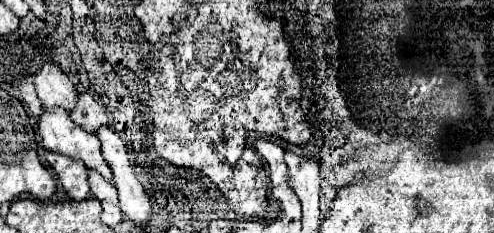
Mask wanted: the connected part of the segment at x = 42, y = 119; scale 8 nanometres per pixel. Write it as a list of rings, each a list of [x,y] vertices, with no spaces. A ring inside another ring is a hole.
[[[60,107],[42,109],[36,123],[38,123],[44,149],[68,157],[76,157],[84,161],[88,169],[94,169],[104,179],[112,181],[112,171],[108,171],[108,165],[100,155],[100,139],[96,139],[96,135],[72,123],[70,115],[64,109]]]

